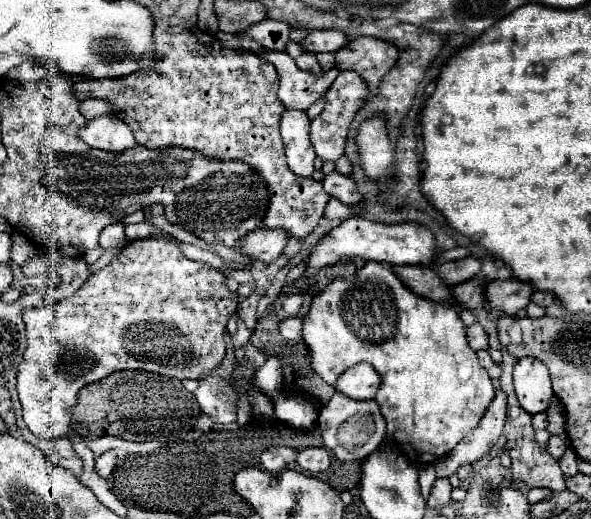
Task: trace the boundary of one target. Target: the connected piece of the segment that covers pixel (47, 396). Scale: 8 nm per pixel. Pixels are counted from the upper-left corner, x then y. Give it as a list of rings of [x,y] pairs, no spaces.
[[[157,230],[145,240],[129,242],[107,268],[91,274],[73,296],[51,306],[25,310],[27,350],[17,374],[17,392],[27,428],[49,442],[67,436],[71,408],[77,404],[79,388],[117,370],[139,370],[147,366],[149,374],[167,374],[167,378],[181,381],[210,376],[223,361],[225,326],[237,310],[237,292],[227,290],[223,280],[225,276],[205,262],[187,260],[176,239]]]

